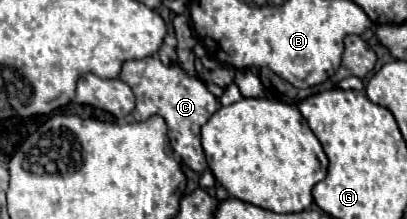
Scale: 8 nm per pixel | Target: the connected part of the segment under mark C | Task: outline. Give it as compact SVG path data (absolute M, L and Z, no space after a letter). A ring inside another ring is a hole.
M143 58L143 60L129 60L123 64L121 76L119 76L135 94L137 106L133 110L135 120L147 120L149 116L157 114L163 116L169 128L169 142L175 154L181 156L181 160L195 172L203 172L207 168L205 154L201 148L201 126L211 118L211 114L221 106L219 100L207 90L205 82L199 78L189 76L181 66L165 66L159 58Z

